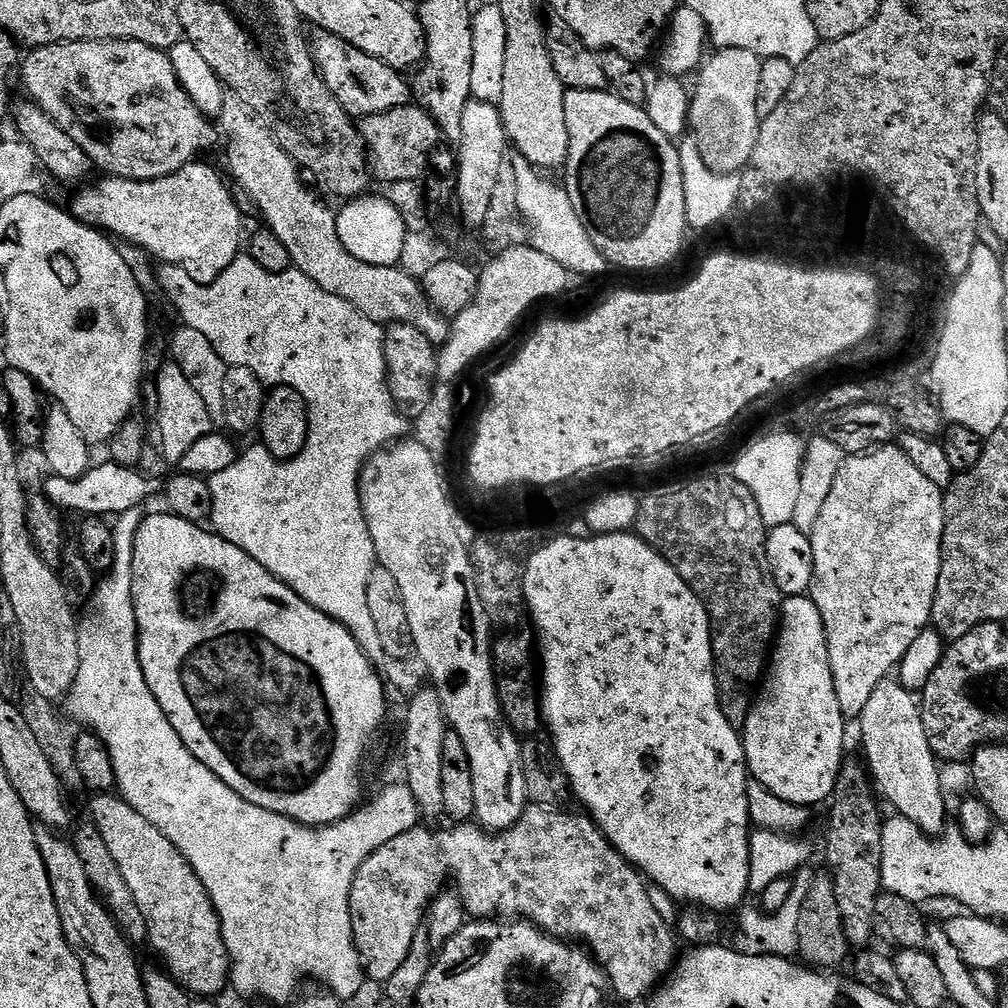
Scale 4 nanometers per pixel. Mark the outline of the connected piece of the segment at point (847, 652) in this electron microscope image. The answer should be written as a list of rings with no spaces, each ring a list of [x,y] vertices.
[[[880,446],[863,454],[845,455],[842,470],[838,470],[838,478],[834,478],[834,487],[822,510],[818,514],[818,522],[814,522],[814,530],[810,534],[813,546],[813,582],[810,595],[814,606],[818,606],[818,614],[822,614],[822,622],[826,630],[826,642],[830,654],[830,670],[834,674],[834,694],[838,694],[838,706],[842,710],[845,721],[859,721],[862,710],[866,710],[866,702],[883,680],[889,679],[899,669],[906,650],[922,630],[929,627],[932,618],[932,607],[938,590],[938,574],[942,566],[942,534],[944,533],[944,492],[906,458],[906,454],[898,446]]]

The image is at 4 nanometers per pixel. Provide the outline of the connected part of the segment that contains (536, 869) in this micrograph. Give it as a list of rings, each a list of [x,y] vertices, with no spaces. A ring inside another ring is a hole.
[[[532,804],[525,808],[522,818],[514,826],[510,826],[505,832],[495,834],[481,828],[475,822],[465,822],[449,827],[449,832],[431,832],[430,829],[424,828],[428,826],[417,826],[406,830],[406,834],[398,834],[398,838],[386,842],[386,846],[374,850],[374,854],[370,854],[370,858],[366,858],[366,862],[362,862],[362,866],[354,878],[354,886],[350,890],[350,914],[354,926],[355,951],[358,953],[359,959],[363,961],[367,979],[383,982],[390,978],[390,974],[395,974],[398,971],[398,966],[402,966],[406,954],[410,954],[410,946],[414,942],[414,938],[422,931],[422,925],[425,923],[426,913],[429,911],[432,901],[440,895],[442,889],[447,885],[444,883],[447,882],[448,876],[453,876],[456,879],[455,891],[459,892],[460,897],[464,900],[464,911],[469,917],[525,919],[529,923],[535,924],[537,928],[541,928],[544,932],[548,932],[559,939],[567,939],[585,945],[590,944],[588,946],[593,957],[604,968],[609,979],[609,985],[612,990],[615,990],[617,996],[630,1002],[642,997],[642,999],[645,999],[675,965],[678,951],[676,952],[674,942],[676,936],[673,927],[671,930],[654,904],[652,896],[646,888],[648,884],[643,875],[632,864],[628,863],[628,860],[605,838],[600,828],[593,823],[591,817],[584,814],[580,814],[580,817],[578,817],[566,813],[567,811],[564,810],[553,810]]]

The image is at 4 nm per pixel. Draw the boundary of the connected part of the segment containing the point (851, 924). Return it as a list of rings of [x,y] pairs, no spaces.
[[[859,759],[851,760],[841,764],[838,782],[830,797],[828,849],[824,856],[828,859],[827,871],[834,882],[834,894],[838,897],[838,910],[842,912],[848,943],[853,949],[864,950],[874,940],[876,903],[882,894],[884,820],[880,816],[881,801],[867,767]]]

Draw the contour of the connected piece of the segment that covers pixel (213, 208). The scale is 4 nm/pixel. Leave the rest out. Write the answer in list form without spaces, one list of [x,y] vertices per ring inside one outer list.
[[[204,162],[187,164],[166,178],[153,180],[123,180],[108,176],[97,188],[81,187],[77,191],[81,192],[72,200],[70,211],[82,223],[111,234],[117,241],[146,250],[160,264],[181,267],[198,283],[213,283],[241,255],[240,208],[223,178],[210,165],[200,163]]]

